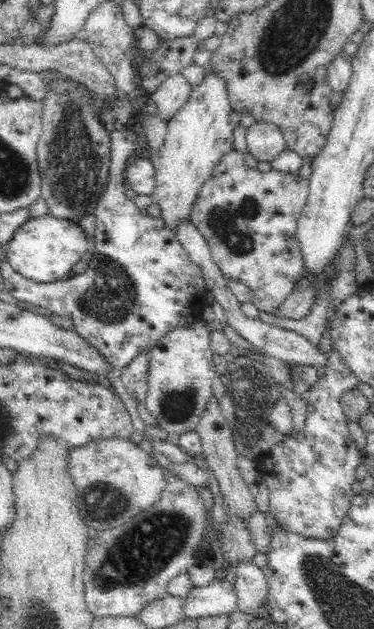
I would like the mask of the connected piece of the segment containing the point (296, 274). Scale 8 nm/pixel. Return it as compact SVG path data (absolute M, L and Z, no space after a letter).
M235 149L226 152L222 156L222 159L217 163L217 166L215 166L210 179L206 180L205 184L203 184L197 202L193 204L191 223L203 235L210 252L210 257L219 267L221 274L229 281L242 282L248 286L252 292L252 303L259 311L266 314L276 314L281 304L283 304L285 299L292 293L292 290L306 279L303 253L301 253L299 239L297 239L297 222L299 222L299 216L301 216L301 212L303 212L307 202L309 181L308 179L301 178L297 172L290 173L275 169L271 169L268 172L260 172L258 169L251 169L243 163L243 158L244 156Z

